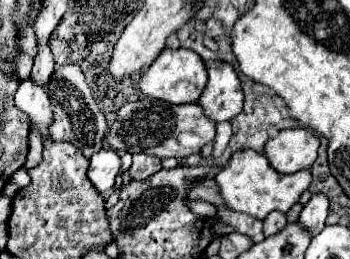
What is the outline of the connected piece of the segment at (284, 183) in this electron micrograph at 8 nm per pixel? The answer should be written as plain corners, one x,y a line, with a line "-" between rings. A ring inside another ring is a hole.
239,151
231,157
229,165
215,177
215,181
219,183
221,195
231,211
247,213
263,221
271,211
287,213
293,205
299,203
303,191
307,191
311,185
311,171
303,169
291,175
281,175
269,165
265,155
259,155
255,151

